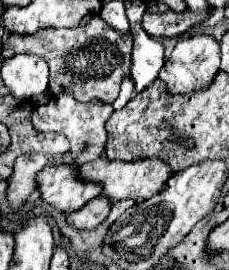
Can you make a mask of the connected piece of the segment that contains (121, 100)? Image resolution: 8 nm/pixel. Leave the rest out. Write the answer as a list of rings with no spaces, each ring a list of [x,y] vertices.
[[[125,78],[123,84],[121,84],[121,92],[119,92],[119,98],[113,102],[113,108],[115,110],[121,110],[131,98],[133,98],[133,80],[131,78]]]

